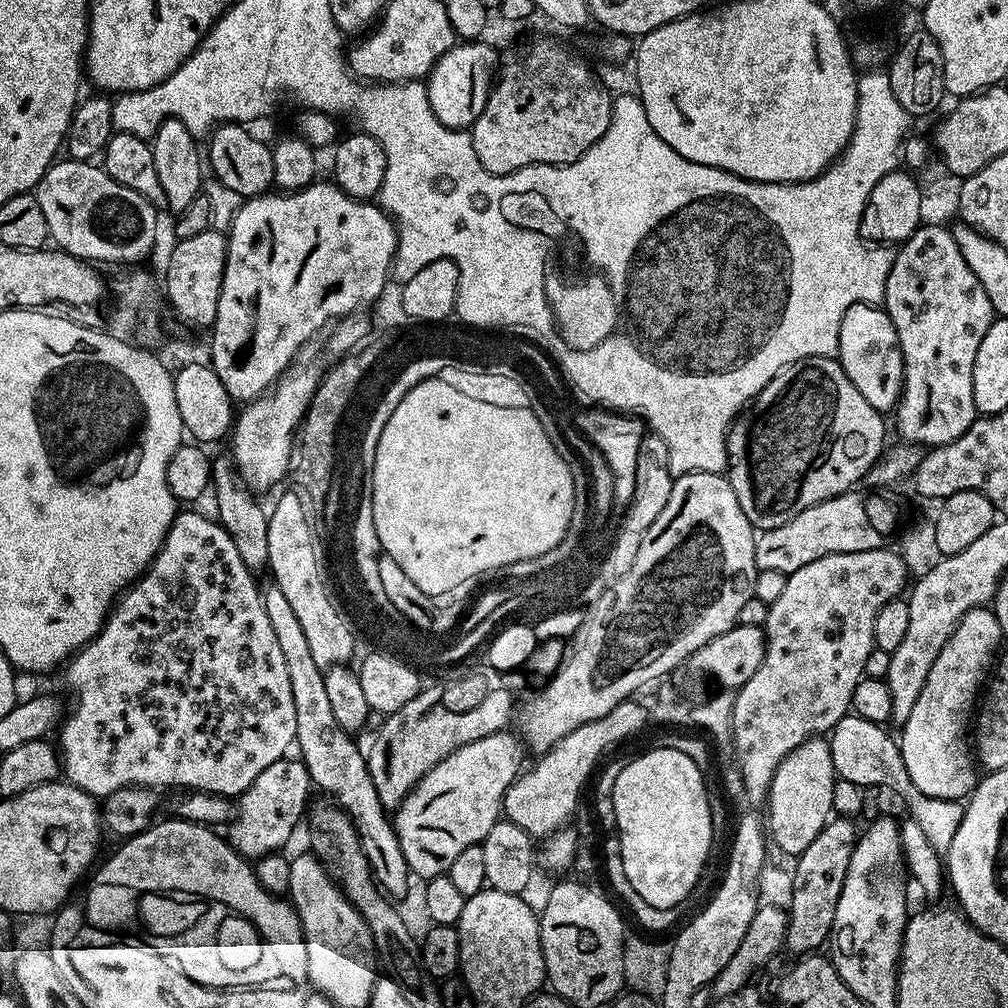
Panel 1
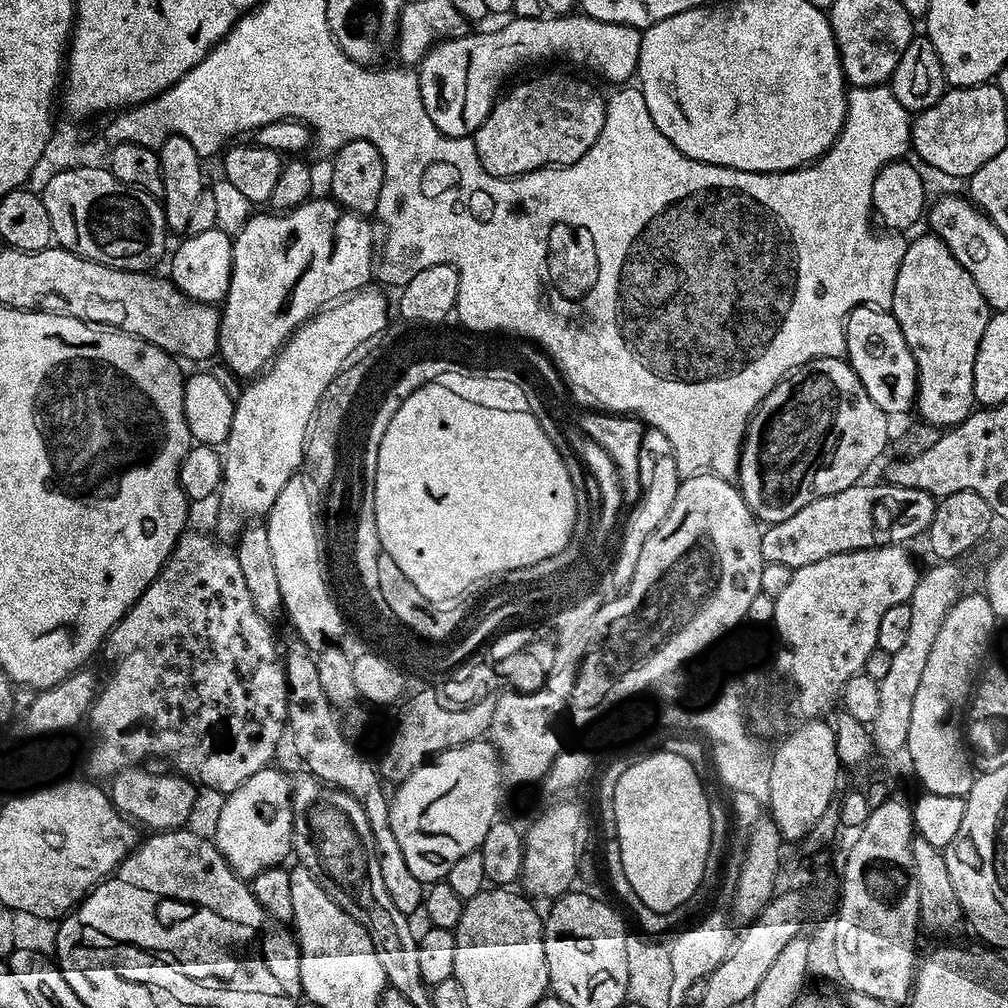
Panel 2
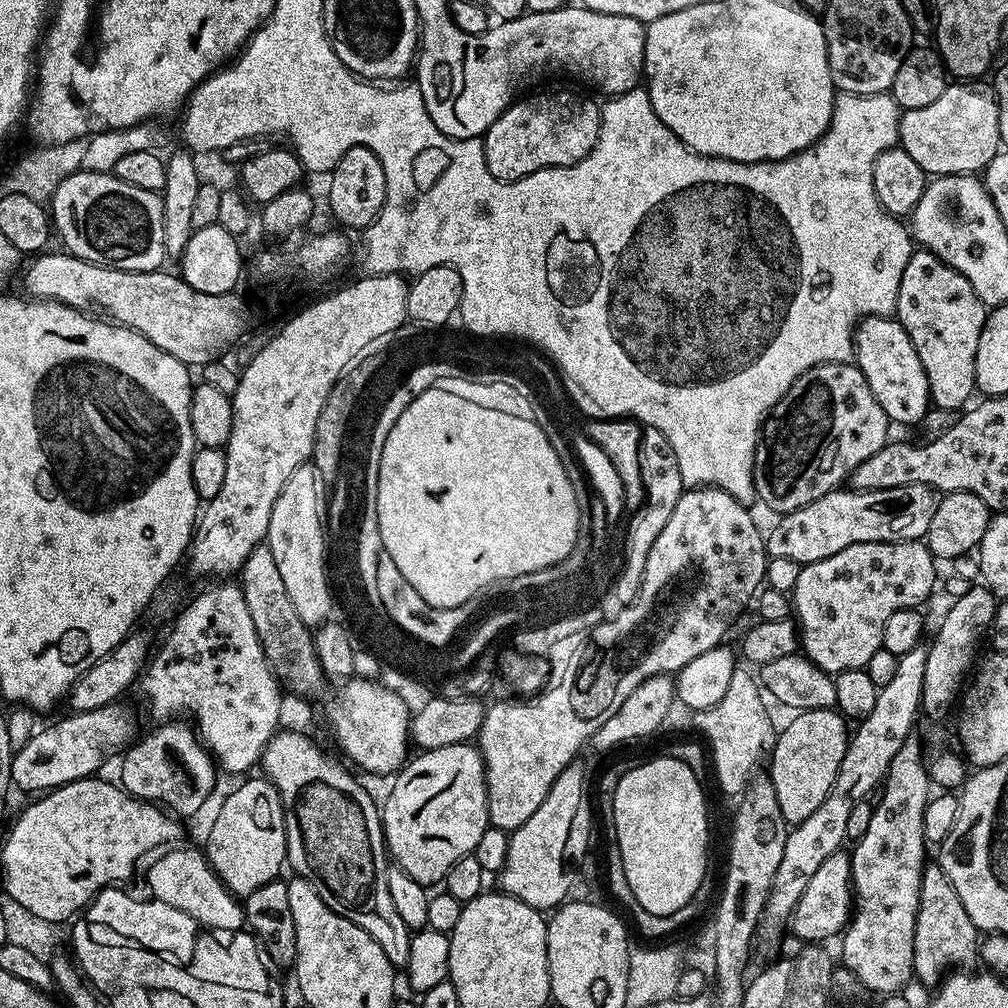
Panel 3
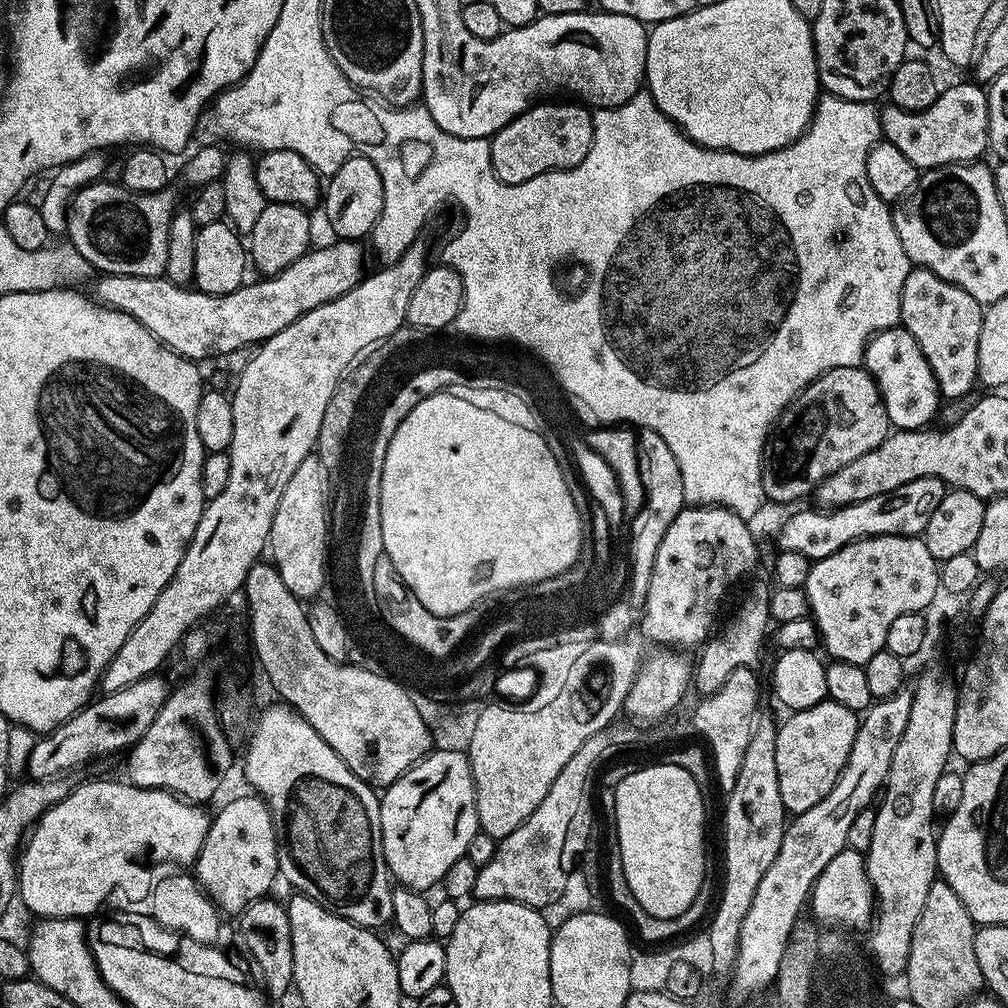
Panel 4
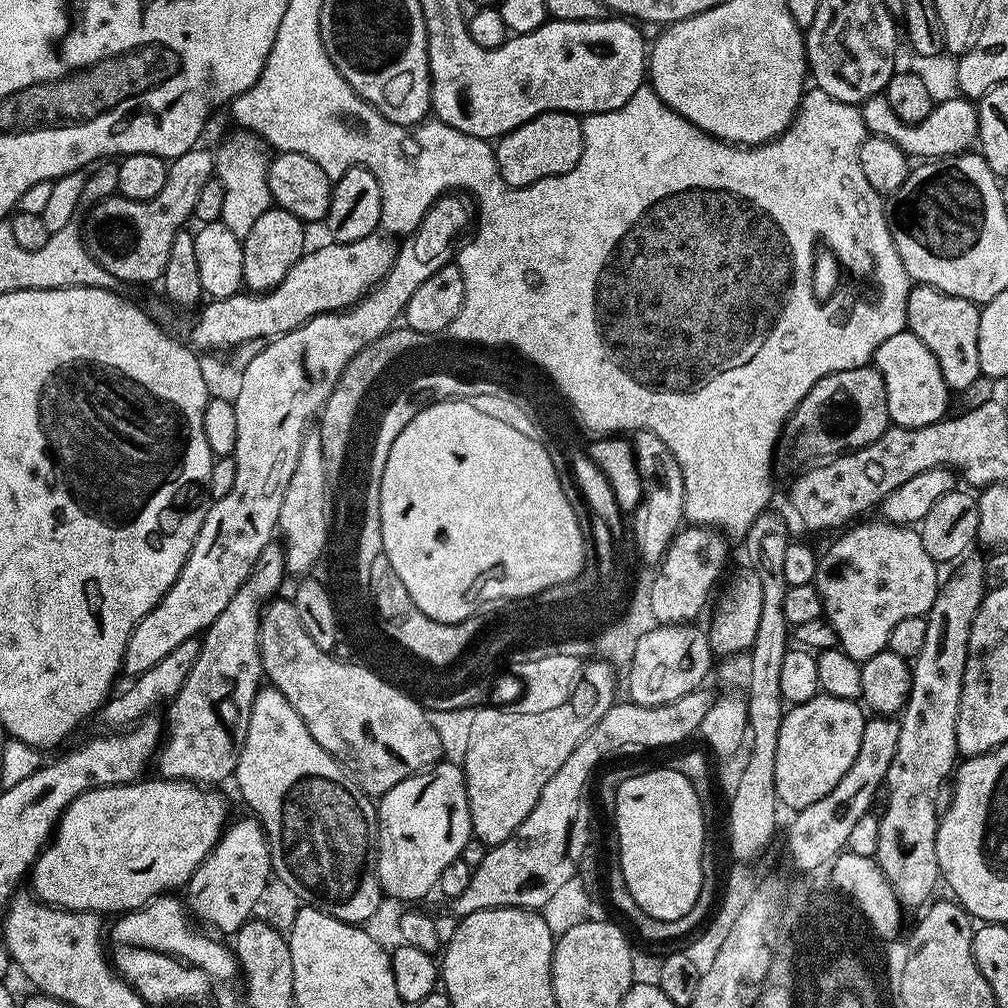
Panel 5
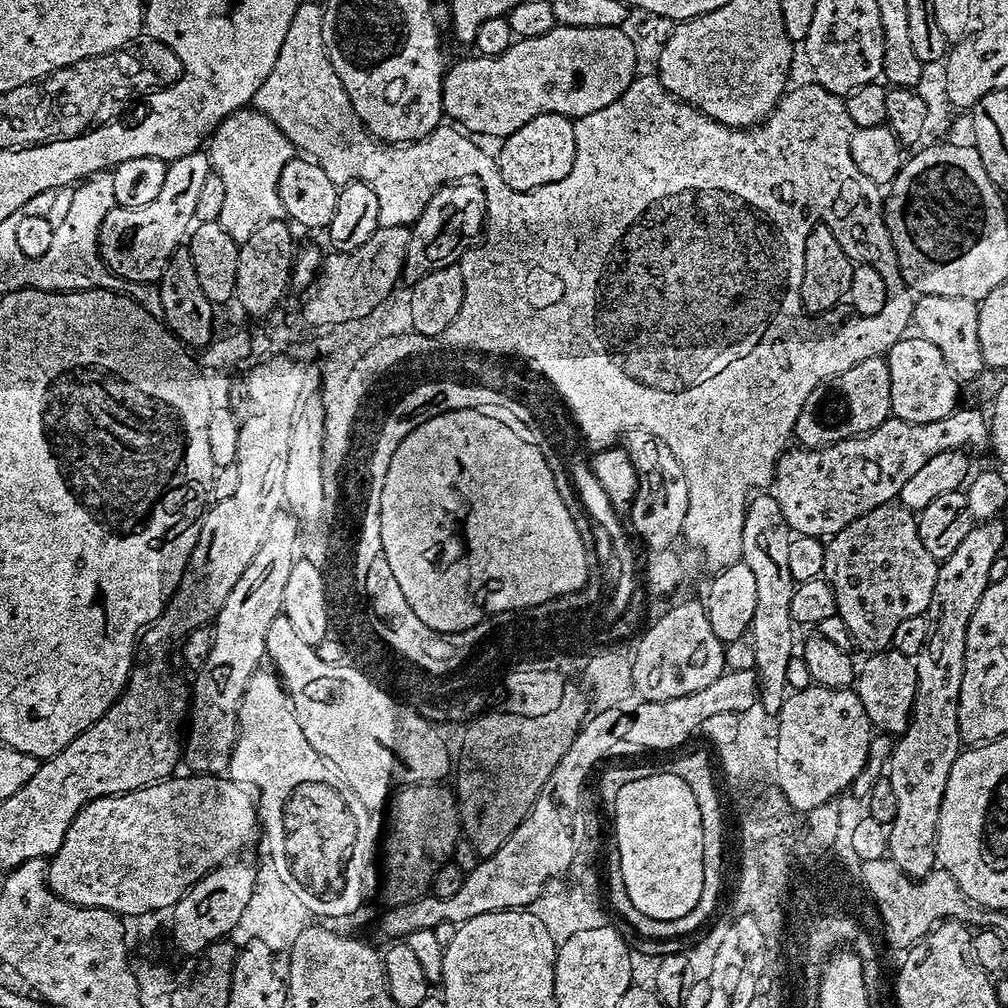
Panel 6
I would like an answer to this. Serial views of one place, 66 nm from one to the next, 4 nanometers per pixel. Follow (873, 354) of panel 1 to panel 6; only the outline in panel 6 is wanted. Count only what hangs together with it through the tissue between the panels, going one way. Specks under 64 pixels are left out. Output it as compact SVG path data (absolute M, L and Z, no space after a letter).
M919 334L905 335L903 340L888 349L886 359L890 370L892 416L895 419L925 424L946 418L956 411L962 396L962 384L934 342L926 342L926 338Z

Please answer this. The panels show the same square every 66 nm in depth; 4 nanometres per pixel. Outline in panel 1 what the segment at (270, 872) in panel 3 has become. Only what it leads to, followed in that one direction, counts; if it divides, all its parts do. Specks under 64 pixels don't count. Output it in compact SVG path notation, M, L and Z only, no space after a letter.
M287 756L271 763L238 798L237 816L229 823L229 832L226 832L232 848L248 860L260 859L268 852L281 851L304 812L308 791L313 791L313 788L302 760Z

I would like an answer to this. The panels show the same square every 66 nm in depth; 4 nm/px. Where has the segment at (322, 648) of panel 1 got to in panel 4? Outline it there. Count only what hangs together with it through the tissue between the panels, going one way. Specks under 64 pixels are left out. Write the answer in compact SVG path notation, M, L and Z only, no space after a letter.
M319 455L308 456L299 464L290 482L286 482L282 498L278 498L278 510L274 510L274 522L268 535L271 563L276 565L278 574L282 574L286 590L293 592L302 602L319 597L316 595L326 588L321 575L329 563L330 504L326 498L324 501L324 475L326 469Z

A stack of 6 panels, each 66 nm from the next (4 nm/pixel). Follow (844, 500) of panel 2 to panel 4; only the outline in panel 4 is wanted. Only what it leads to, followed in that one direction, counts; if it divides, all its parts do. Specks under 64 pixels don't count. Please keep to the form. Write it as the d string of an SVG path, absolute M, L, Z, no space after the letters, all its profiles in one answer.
M918 478L898 486L898 490L874 494L874 498L866 498L850 506L796 512L781 526L776 536L780 543L779 551L795 550L815 562L834 554L842 546L865 540L868 536L920 536L926 530L926 522L930 522L935 508L941 504L945 491L946 485L938 478Z

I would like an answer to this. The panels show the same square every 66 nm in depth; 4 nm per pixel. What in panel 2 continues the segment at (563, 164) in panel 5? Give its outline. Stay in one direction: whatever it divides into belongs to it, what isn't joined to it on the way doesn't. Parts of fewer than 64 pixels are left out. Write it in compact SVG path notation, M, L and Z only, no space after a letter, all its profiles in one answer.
M548 72L510 88L497 99L490 114L486 114L486 122L474 133L476 157L486 174L521 176L539 168L573 164L602 134L606 100L586 81Z

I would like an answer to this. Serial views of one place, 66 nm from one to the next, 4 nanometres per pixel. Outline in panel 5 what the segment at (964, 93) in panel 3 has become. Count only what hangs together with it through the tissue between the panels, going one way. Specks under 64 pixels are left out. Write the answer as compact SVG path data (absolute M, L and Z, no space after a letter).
M959 94L952 100L937 103L926 118L917 124L907 124L890 110L890 102L882 95L870 97L859 105L864 125L873 136L881 136L894 142L909 158L934 160L937 156L956 156L960 152L969 151L977 143L980 127L978 126L977 105L971 99Z

